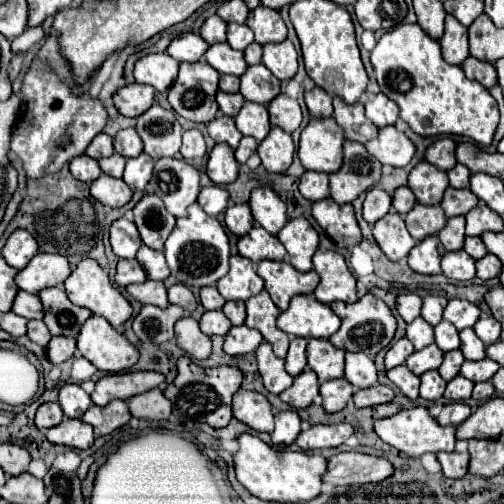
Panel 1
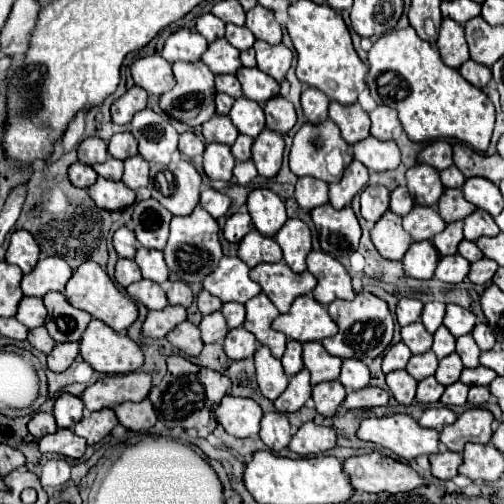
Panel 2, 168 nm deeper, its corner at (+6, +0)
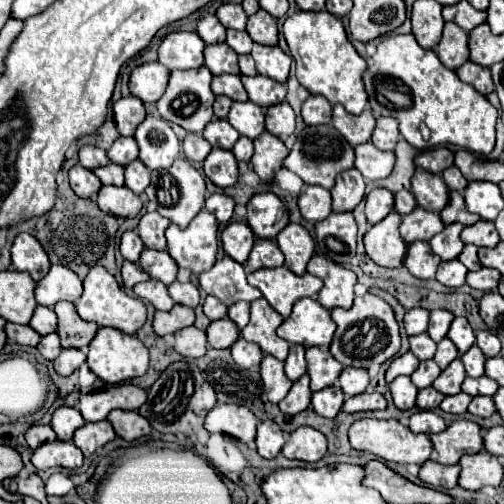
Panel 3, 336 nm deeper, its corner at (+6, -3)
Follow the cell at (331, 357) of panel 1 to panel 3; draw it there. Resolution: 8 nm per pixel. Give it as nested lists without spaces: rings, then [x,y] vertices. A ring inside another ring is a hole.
[[[315,346],[315,348],[307,348],[305,356],[307,356],[307,364],[309,364],[313,392],[331,386],[343,370],[343,366],[331,356],[329,350],[321,350]]]

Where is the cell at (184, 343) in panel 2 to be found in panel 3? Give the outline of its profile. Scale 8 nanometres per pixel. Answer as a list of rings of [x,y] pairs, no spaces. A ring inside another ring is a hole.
[[[187,326],[175,334],[175,346],[173,348],[185,358],[201,358],[207,352],[205,332],[195,328],[195,326]]]

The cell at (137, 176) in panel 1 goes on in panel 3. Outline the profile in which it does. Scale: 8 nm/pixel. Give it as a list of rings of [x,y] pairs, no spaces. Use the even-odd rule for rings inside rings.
[[[135,160],[125,166],[125,186],[135,194],[141,194],[149,186],[149,180],[151,170],[145,164],[141,164],[141,160]]]

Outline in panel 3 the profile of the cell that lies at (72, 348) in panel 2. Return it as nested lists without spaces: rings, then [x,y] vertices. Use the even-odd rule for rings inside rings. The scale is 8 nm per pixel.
[[[69,348],[69,350],[61,350],[61,354],[53,360],[53,366],[55,366],[55,372],[59,376],[69,376],[73,374],[83,362],[85,362],[85,354],[77,348]]]

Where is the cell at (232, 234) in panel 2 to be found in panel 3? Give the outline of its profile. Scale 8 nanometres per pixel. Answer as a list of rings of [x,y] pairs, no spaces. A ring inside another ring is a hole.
[[[231,222],[221,234],[221,244],[225,254],[229,254],[239,264],[245,264],[253,242],[255,242],[255,236],[251,228],[243,222]]]

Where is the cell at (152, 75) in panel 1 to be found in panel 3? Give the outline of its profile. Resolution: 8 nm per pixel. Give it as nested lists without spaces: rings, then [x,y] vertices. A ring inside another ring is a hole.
[[[145,62],[129,76],[129,92],[141,102],[157,102],[169,82],[169,70],[159,62]]]

